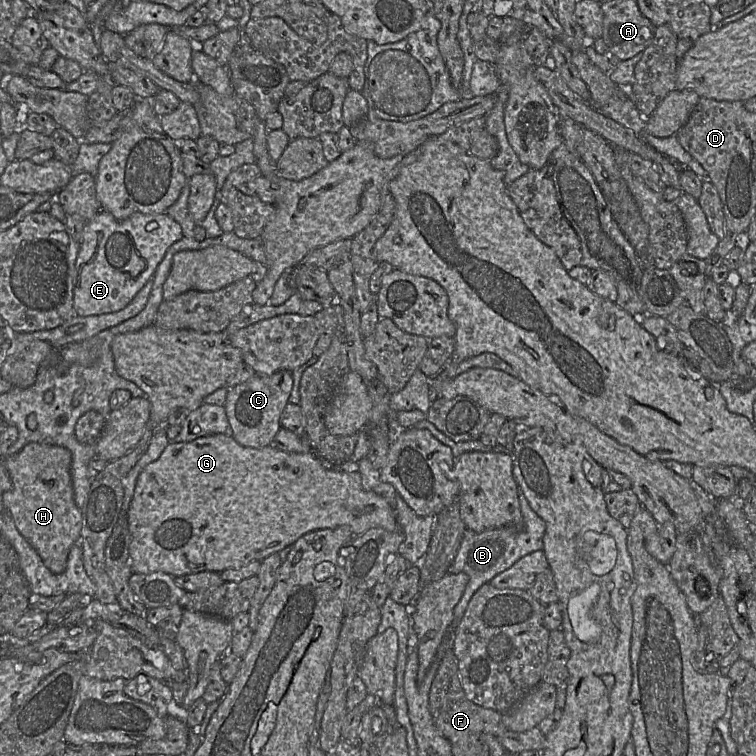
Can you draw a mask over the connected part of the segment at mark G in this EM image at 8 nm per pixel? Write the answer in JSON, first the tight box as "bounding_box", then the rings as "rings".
{"bounding_box":[127,433,399,577],"rings":[[[221,433],[188,442],[170,442],[160,457],[147,465],[140,473],[127,516],[131,534],[129,555],[132,571],[140,574],[162,571],[173,577],[203,571],[220,573],[226,569],[241,568],[253,560],[262,561],[267,556],[278,553],[287,546],[292,546],[300,537],[315,530],[349,526],[355,536],[360,536],[371,528],[379,527],[387,531],[395,531],[399,527],[394,509],[389,502],[375,492],[367,491],[362,487],[362,477],[359,471],[335,469],[324,463],[313,451],[285,452],[270,445],[263,448],[247,447],[239,444],[232,436]]]}

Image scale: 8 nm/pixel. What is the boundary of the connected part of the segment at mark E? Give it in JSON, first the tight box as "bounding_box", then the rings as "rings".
{"bounding_box":[74,211,183,316],"rings":[[[100,211],[85,226],[80,245],[74,287],[74,309],[78,316],[109,314],[124,309],[154,276],[168,249],[183,237],[182,227],[166,213],[147,215],[134,213],[125,220],[117,220],[111,213]]]}

